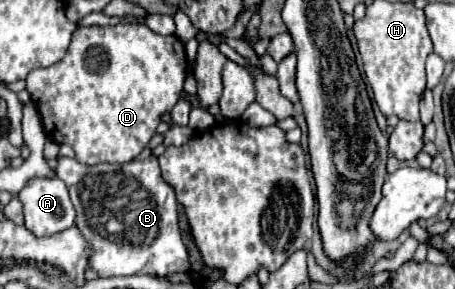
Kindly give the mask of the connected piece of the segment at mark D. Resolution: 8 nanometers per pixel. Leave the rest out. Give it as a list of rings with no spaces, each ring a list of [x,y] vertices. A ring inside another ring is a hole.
[[[119,23],[105,27],[77,27],[71,45],[61,63],[31,71],[27,77],[27,91],[37,105],[43,129],[55,143],[67,143],[75,149],[79,163],[127,163],[135,159],[161,123],[161,113],[171,111],[179,101],[183,81],[187,75],[185,47],[175,37],[153,33],[143,23]]]

